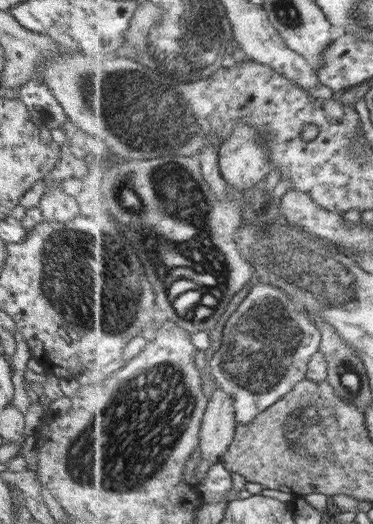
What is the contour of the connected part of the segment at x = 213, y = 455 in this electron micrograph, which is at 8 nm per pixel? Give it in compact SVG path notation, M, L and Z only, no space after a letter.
M217 386L208 403L200 433L201 457L212 463L221 462L221 456L235 439L236 405L232 395Z

